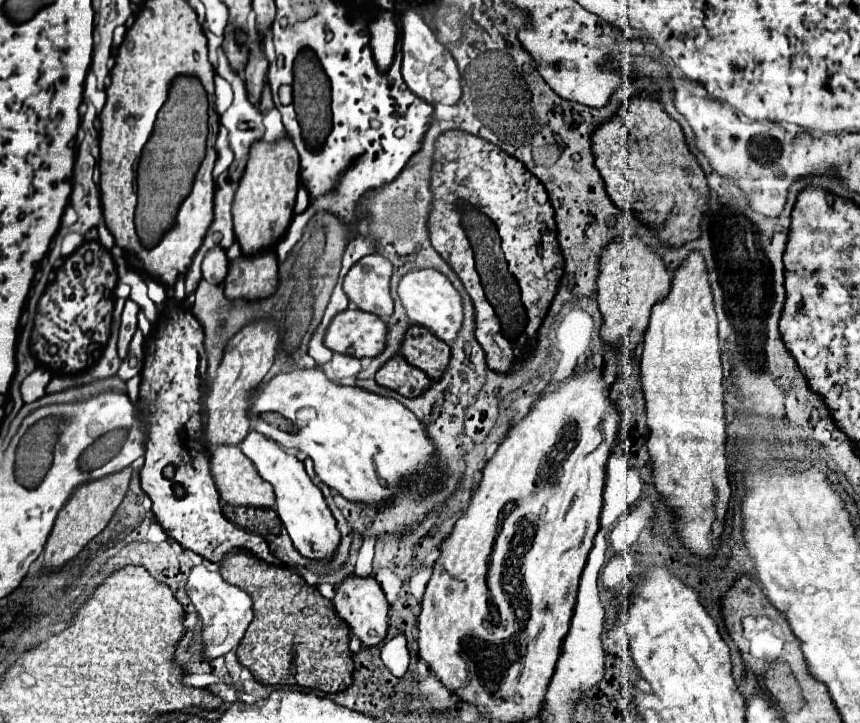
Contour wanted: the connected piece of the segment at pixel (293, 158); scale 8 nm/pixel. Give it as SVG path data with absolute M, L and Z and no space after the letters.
M283 135L275 143L267 143L263 139L255 141L249 149L249 159L245 165L245 171L239 179L239 187L235 191L233 199L233 221L235 221L235 239L239 241L241 249L265 249L267 245L275 245L279 237L285 233L291 217L293 217L293 207L295 207L295 195L299 187L299 155L297 149L291 141L291 137Z

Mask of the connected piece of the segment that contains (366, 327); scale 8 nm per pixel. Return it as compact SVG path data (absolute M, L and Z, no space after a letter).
M347 309L331 319L325 331L325 347L359 359L375 357L385 347L385 335L387 325L377 315Z

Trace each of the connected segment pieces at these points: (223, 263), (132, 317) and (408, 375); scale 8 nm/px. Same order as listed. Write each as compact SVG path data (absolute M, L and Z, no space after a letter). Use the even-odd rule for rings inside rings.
M213 247L205 259L203 259L203 277L207 281L219 281L223 283L223 277L227 275L227 255L225 255L225 249L219 249L219 247Z
M131 299L125 301L125 309L123 309L123 317L121 317L121 329L119 329L119 343L117 343L117 351L119 351L119 357L125 359L127 355L127 349L129 349L129 341L137 329L137 311L139 311L139 305L133 303Z
M393 355L375 373L375 381L405 397L417 397L417 393L423 393L423 389L427 389L427 385L431 383L429 377L421 369L409 365L403 355Z

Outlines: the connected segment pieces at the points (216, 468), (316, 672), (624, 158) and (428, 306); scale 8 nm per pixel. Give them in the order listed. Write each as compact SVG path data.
M219 445L211 449L209 467L211 467L213 481L217 485L217 491L225 503L245 505L245 507L273 507L275 505L275 495L271 485L259 477L253 461L237 445Z
M237 549L219 563L221 575L239 585L253 599L253 621L239 647L239 661L265 685L301 685L325 693L343 691L351 683L349 625L339 619L333 603L297 571L259 561L253 553Z
M653 93L633 95L611 119L603 121L591 135L591 151L595 165L605 181L605 189L613 203L625 211L637 211L641 221L651 223L659 231L659 239L667 245L683 245L691 239L697 239L701 217L707 209L709 187L701 165L695 155L689 151L681 125L663 111L661 101Z
M413 269L405 273L397 287L399 299L405 307L405 313L411 317L413 323L427 327L433 335L437 335L441 341L451 345L451 341L457 337L457 331L461 329L463 321L463 305L461 297L451 285L451 281L437 269Z

